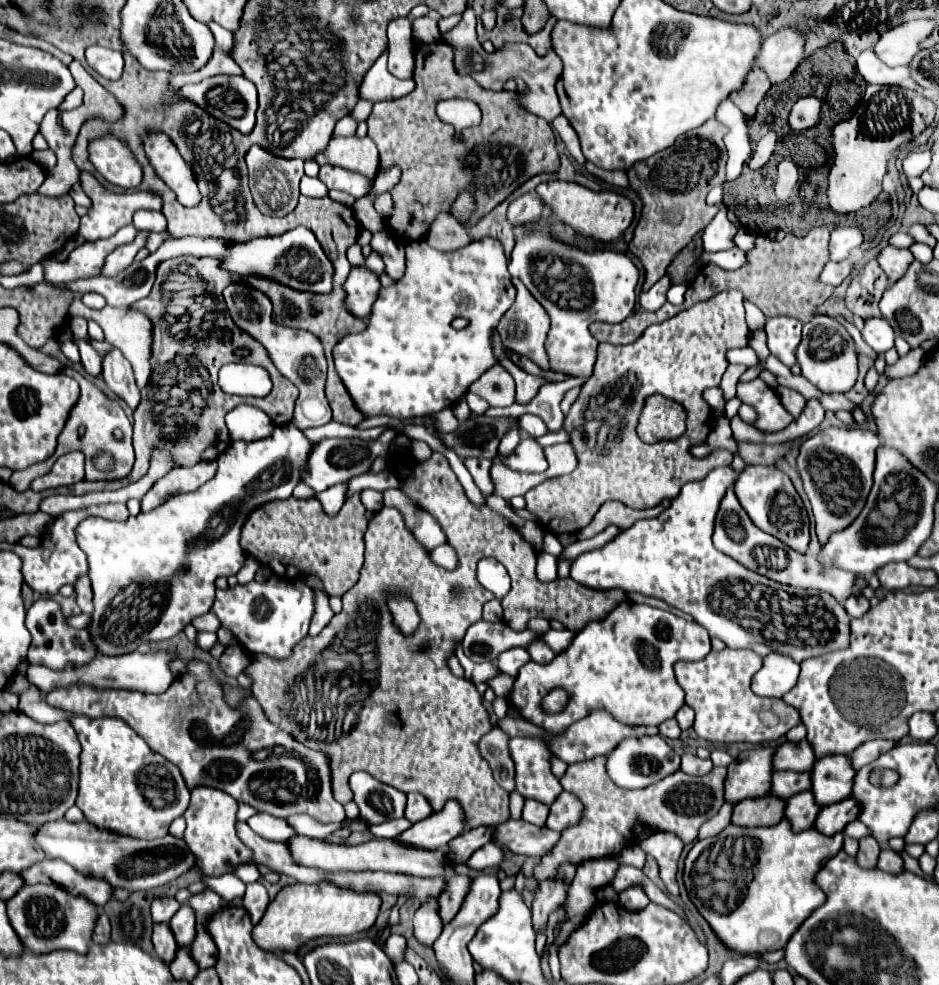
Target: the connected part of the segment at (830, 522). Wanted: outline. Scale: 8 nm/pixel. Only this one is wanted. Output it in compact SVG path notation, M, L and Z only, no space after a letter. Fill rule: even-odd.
M862 426L826 428L804 440L796 456L796 468L804 482L816 518L816 534L824 546L830 534L848 528L862 512L872 488L872 472L880 438Z

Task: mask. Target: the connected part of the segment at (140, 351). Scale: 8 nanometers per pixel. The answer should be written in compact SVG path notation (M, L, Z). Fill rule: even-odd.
M76 298L70 306L70 316L82 316L86 320L94 320L102 326L104 334L106 334L106 342L96 342L96 340L90 340L92 346L104 354L109 352L112 348L110 344L118 344L118 348L128 356L128 360L132 362L134 366L134 372L136 372L136 384L138 388L144 388L148 384L148 378L150 378L150 348L152 348L152 322L150 318L136 310L136 308L112 308L112 306L104 306L102 310L94 310L94 308L88 308L82 304L80 298Z

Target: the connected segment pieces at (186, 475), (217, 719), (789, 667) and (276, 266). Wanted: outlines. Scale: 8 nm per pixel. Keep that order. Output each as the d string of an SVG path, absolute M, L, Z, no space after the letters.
M216 462L196 464L196 468L174 468L160 478L142 500L142 512L150 512L180 492L194 492L216 474Z
M190 660L188 674L178 676L168 688L168 692L162 694L148 694L138 690L114 690L114 688L102 690L90 684L76 682L66 688L52 690L50 694L46 694L46 700L54 708L64 708L68 712L86 714L92 718L118 716L126 720L154 752L162 754L180 768L188 788L194 788L196 784L208 784L212 788L220 788L230 796L234 796L236 800L244 800L246 804L256 806L258 812L268 812L276 818L300 812L316 816L318 820L324 822L340 822L346 818L344 806L334 798L332 792L330 756L320 750L306 748L292 734L270 722L268 716L264 714L264 708L256 702L252 694L248 694L236 708L228 706L228 702L224 700L222 682L218 682L214 674L210 674L208 664L202 660Z
M772 652L764 658L764 666L752 678L752 692L766 698L782 698L794 688L800 666L784 654Z
M294 228L282 236L268 236L268 238L254 238L242 244L234 244L224 256L226 270L240 274L246 278L248 274L260 274L266 278L272 278L276 282L288 284L290 288L310 290L316 294L328 292L328 258L316 240L316 236L308 228Z

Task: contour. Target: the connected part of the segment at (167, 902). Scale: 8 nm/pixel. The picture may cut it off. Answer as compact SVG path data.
M156 898L152 902L152 920L154 922L170 922L170 918L176 914L176 910L180 908L176 898Z

